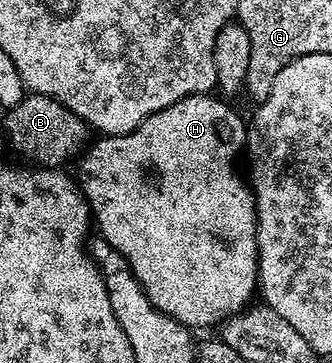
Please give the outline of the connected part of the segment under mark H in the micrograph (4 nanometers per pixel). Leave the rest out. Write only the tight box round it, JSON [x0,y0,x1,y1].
[77,93,259,331]

